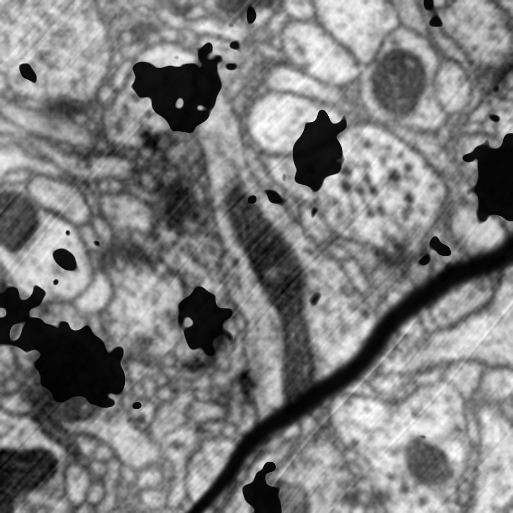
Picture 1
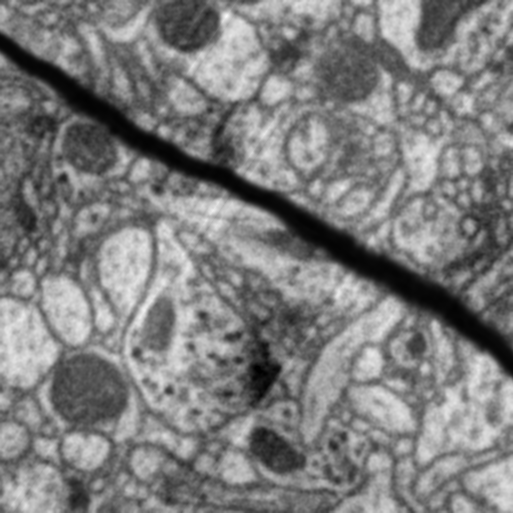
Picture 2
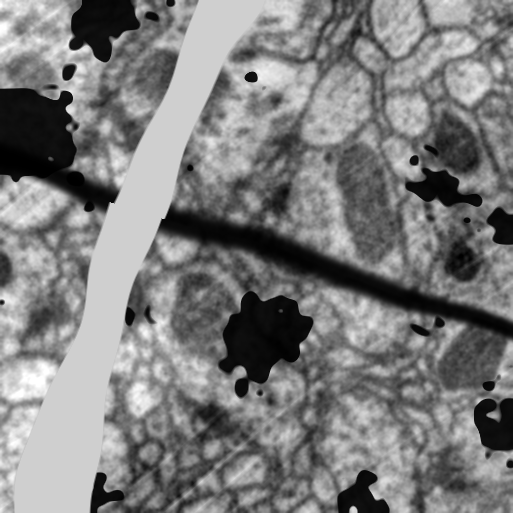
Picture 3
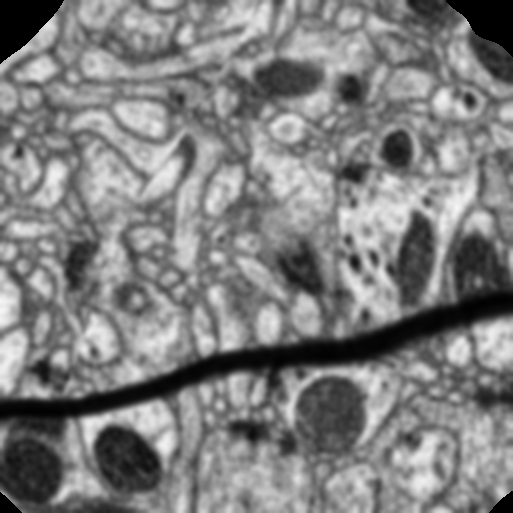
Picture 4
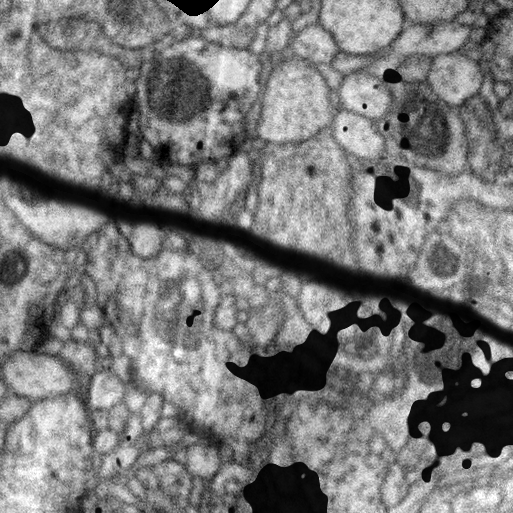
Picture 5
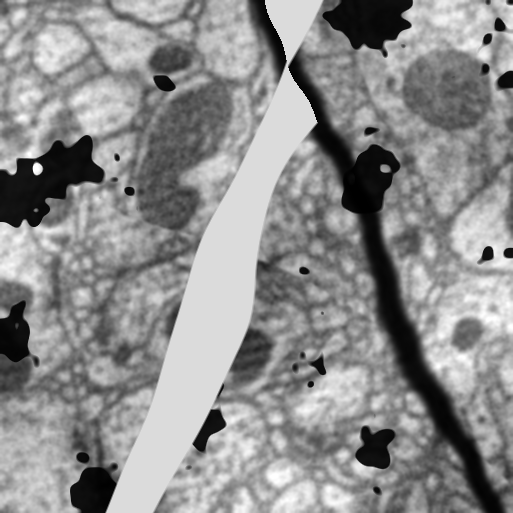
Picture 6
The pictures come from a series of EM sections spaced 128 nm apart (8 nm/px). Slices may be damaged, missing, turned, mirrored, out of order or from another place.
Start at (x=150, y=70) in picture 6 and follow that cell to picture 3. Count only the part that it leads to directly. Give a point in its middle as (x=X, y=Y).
(x=432, y=51)

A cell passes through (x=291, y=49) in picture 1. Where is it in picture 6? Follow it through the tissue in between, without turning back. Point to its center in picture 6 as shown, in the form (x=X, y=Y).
(x=111, y=104)

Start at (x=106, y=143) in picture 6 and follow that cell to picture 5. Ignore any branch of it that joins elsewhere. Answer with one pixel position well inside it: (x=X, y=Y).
(x=353, y=133)

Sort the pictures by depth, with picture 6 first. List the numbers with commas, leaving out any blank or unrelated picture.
6, 3, 5, 4, 2, 1

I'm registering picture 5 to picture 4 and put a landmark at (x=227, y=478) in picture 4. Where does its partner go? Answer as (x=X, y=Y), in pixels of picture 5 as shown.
(x=57, y=140)

